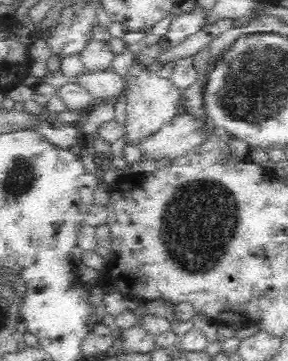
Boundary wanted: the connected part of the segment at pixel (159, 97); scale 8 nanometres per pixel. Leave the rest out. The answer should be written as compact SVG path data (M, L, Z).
M137 59L127 74L127 84L126 121L123 134L126 144L135 146L141 138L154 134L160 127L172 122L176 115L183 112L179 91L174 89L173 84L168 79L148 71Z

